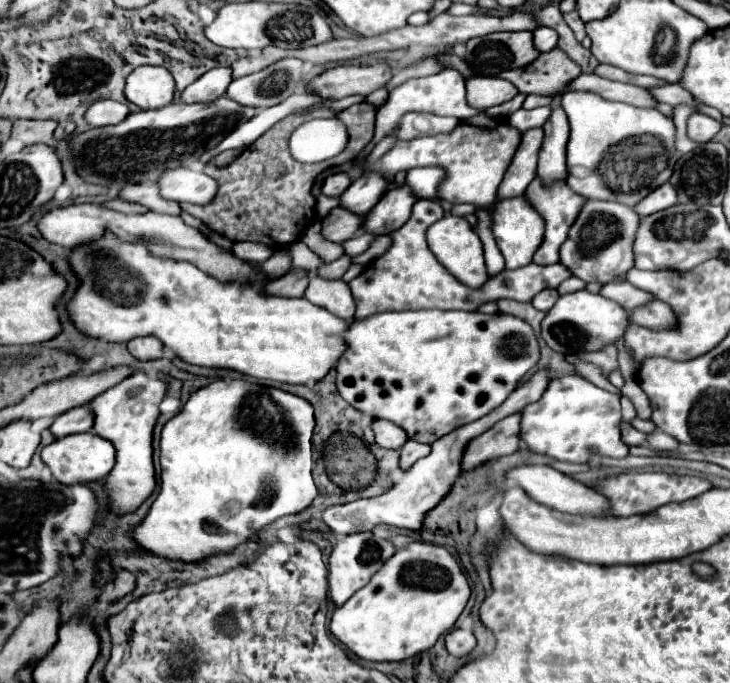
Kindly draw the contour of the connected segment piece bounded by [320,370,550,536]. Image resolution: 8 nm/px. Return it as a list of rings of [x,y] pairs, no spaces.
[[[540,370],[536,372],[526,384],[518,386],[502,406],[498,406],[496,410],[492,410],[490,414],[470,422],[470,424],[464,424],[460,426],[458,430],[452,430],[450,434],[438,438],[434,444],[432,444],[432,452],[418,460],[414,466],[410,466],[410,470],[404,470],[402,472],[402,480],[396,482],[386,494],[380,494],[380,496],[374,496],[374,498],[360,498],[360,500],[354,500],[354,502],[348,502],[348,504],[334,504],[334,506],[328,506],[324,512],[322,512],[322,522],[334,532],[334,534],[340,534],[340,536],[346,536],[346,534],[354,534],[354,532],[366,532],[366,530],[372,530],[376,524],[388,524],[388,526],[396,526],[396,528],[408,528],[408,530],[420,530],[422,526],[422,518],[428,510],[432,510],[452,488],[454,480],[458,478],[460,474],[460,464],[462,464],[462,454],[466,452],[464,446],[470,444],[470,440],[474,440],[476,436],[484,434],[486,430],[490,430],[496,422],[500,422],[502,418],[514,414],[514,412],[520,412],[524,410],[524,406],[528,406],[530,402],[536,402],[542,392],[546,390],[548,386],[548,372],[546,370]]]

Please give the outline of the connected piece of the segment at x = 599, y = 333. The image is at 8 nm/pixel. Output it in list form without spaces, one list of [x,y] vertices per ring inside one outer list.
[[[578,290],[560,296],[554,308],[546,312],[546,318],[542,320],[542,338],[556,352],[578,354],[616,344],[624,336],[626,326],[630,326],[630,312],[626,312],[624,306],[604,298],[602,294]]]

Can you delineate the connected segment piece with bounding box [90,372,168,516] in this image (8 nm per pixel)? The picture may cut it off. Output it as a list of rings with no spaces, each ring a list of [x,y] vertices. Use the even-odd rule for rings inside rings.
[[[144,372],[128,376],[114,388],[102,392],[94,402],[90,402],[96,418],[94,432],[110,440],[118,452],[118,460],[104,480],[106,502],[114,516],[124,516],[134,512],[154,490],[154,460],[152,460],[152,432],[160,416],[160,402],[164,400],[168,382],[160,378],[148,378]]]

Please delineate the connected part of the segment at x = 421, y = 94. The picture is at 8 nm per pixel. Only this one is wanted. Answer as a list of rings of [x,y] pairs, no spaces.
[[[442,70],[434,76],[426,76],[426,78],[414,78],[408,80],[404,84],[400,84],[398,88],[394,88],[386,100],[384,106],[378,108],[376,114],[376,132],[372,142],[362,150],[360,156],[366,156],[372,150],[372,144],[376,146],[384,136],[388,136],[400,122],[400,118],[406,112],[432,112],[432,114],[440,114],[440,116],[454,116],[460,120],[466,120],[470,116],[474,116],[478,110],[470,108],[466,102],[466,80],[462,78],[462,74],[458,74],[458,70]]]

